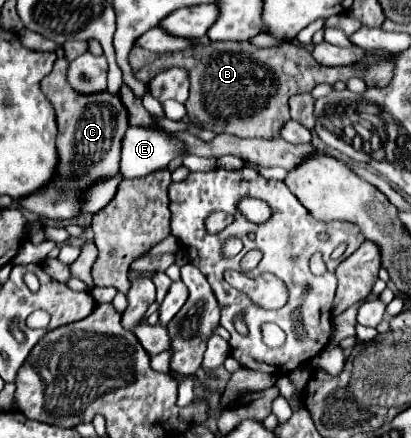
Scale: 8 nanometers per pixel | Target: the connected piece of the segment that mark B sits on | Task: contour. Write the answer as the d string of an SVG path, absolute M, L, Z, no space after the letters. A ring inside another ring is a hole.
M216 41L166 53L150 53L142 47L132 47L130 67L140 81L142 73L162 73L172 67L186 69L190 77L190 97L186 103L188 121L196 127L214 133L230 133L240 139L278 139L282 123L290 119L286 117L288 99L296 93L310 93L318 83L332 85L334 81L346 81L356 75L370 85L382 87L392 77L390 63L378 63L366 73L358 73L352 67L320 65L306 47L296 43L258 49L248 41Z

